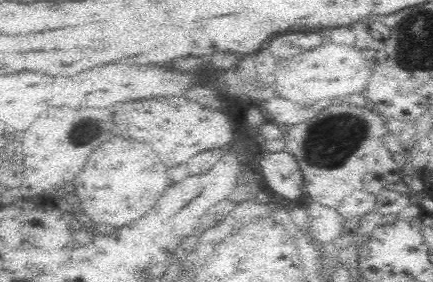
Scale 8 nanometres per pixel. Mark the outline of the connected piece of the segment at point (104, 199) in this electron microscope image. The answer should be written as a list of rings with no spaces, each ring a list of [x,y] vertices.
[[[113,138],[103,142],[87,160],[79,176],[75,178],[75,196],[79,198],[85,214],[105,226],[121,228],[137,218],[141,218],[155,202],[157,196],[165,190],[161,164],[155,158],[157,154],[141,142],[129,142],[123,138]]]

